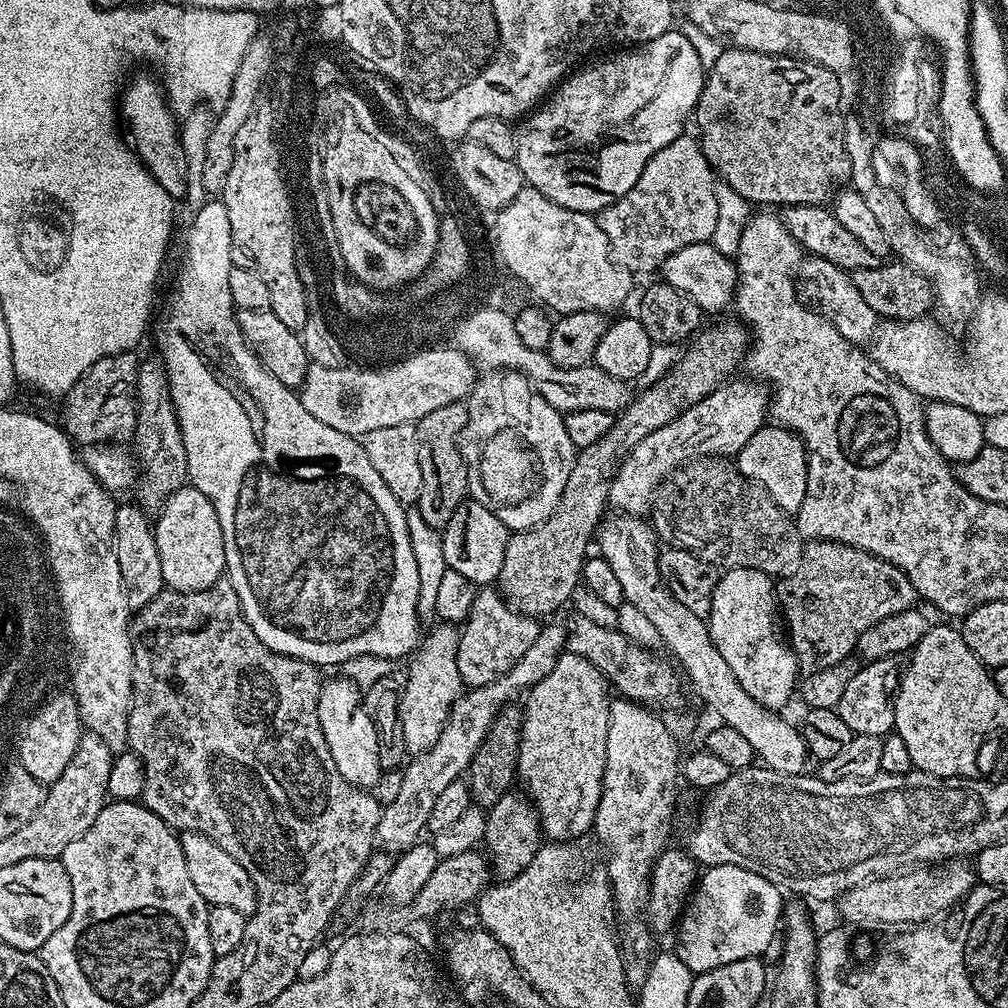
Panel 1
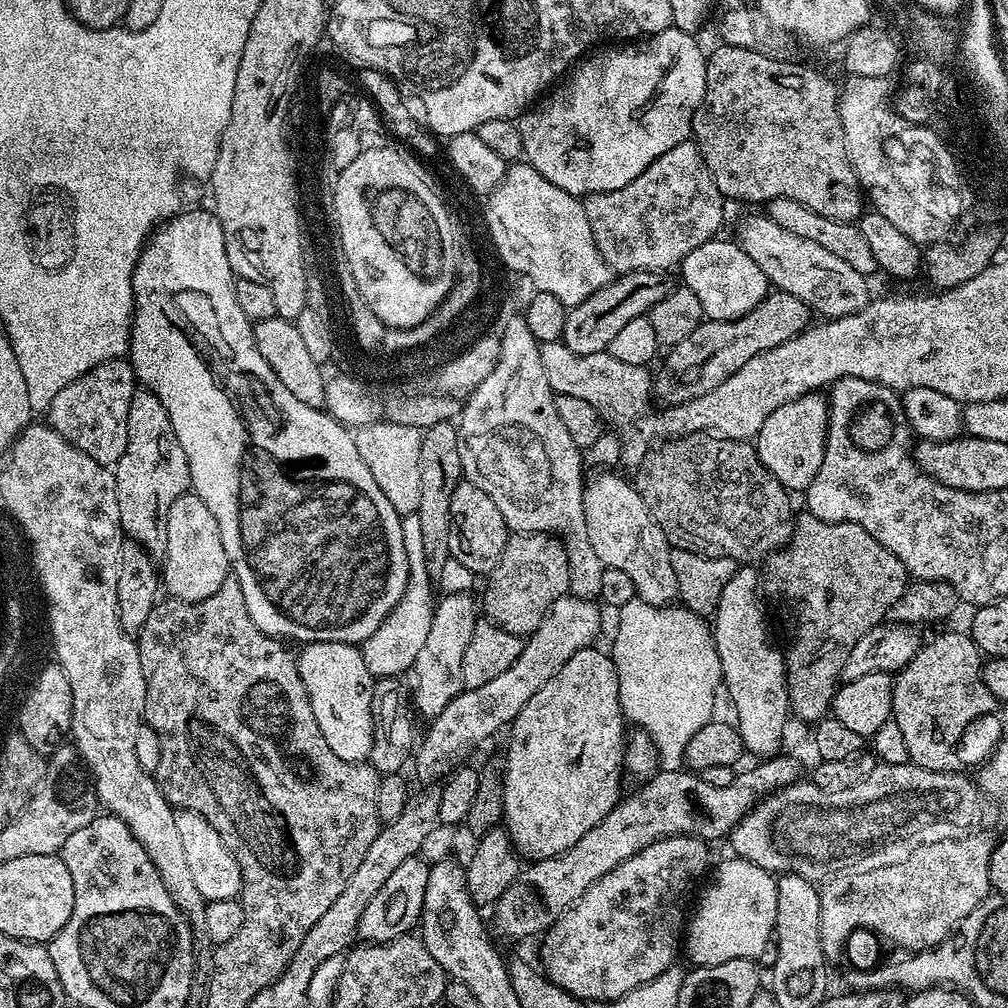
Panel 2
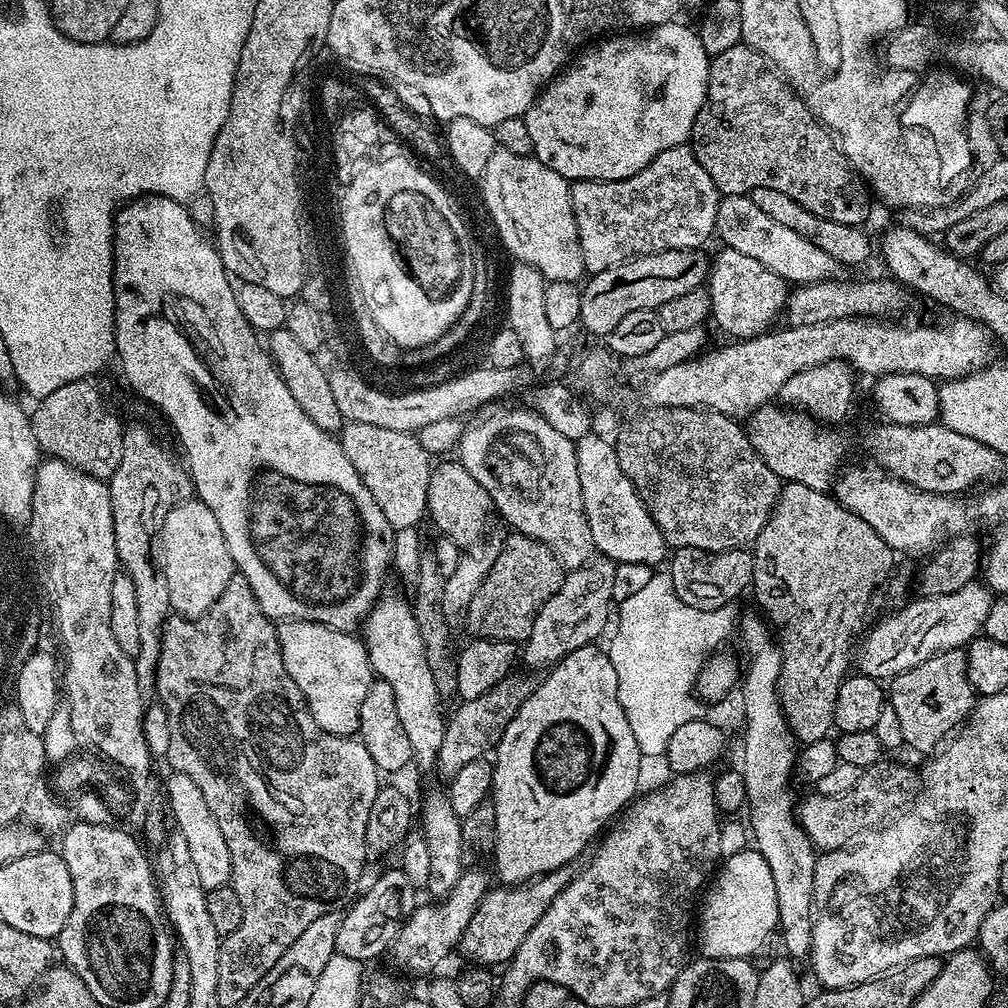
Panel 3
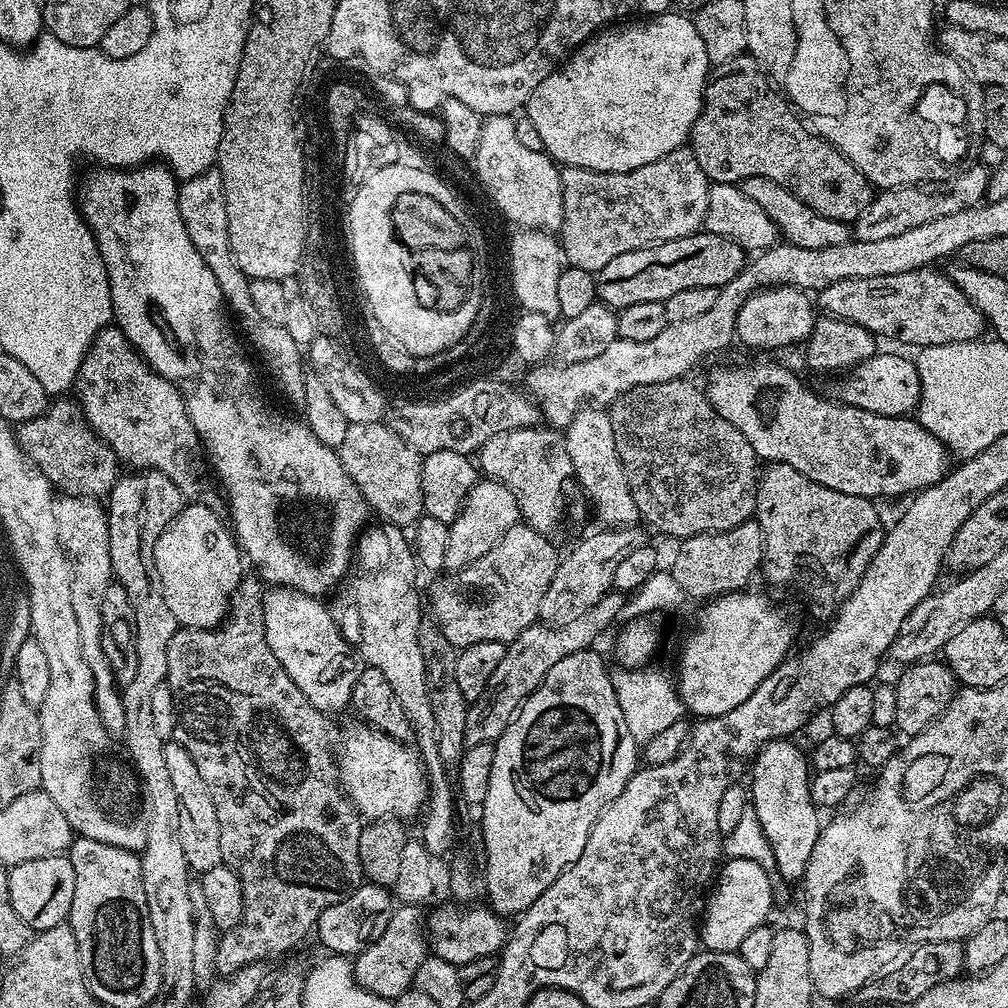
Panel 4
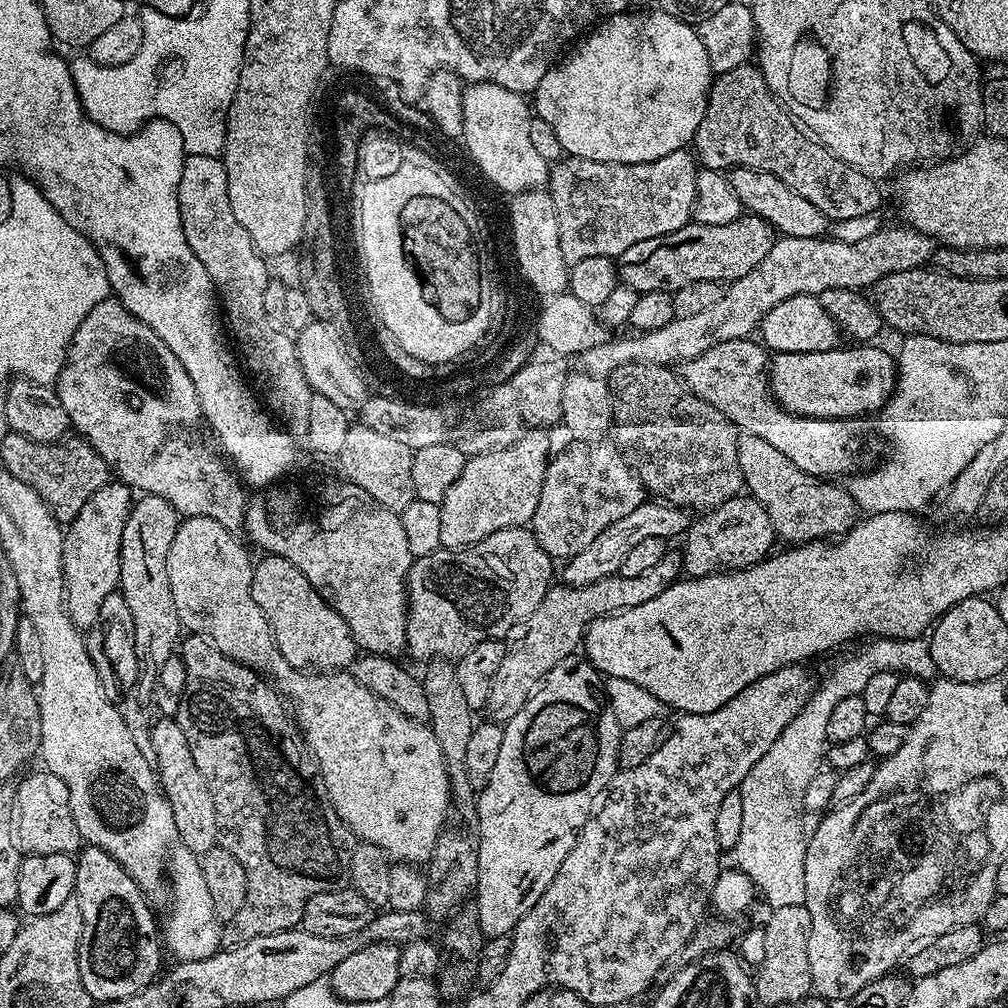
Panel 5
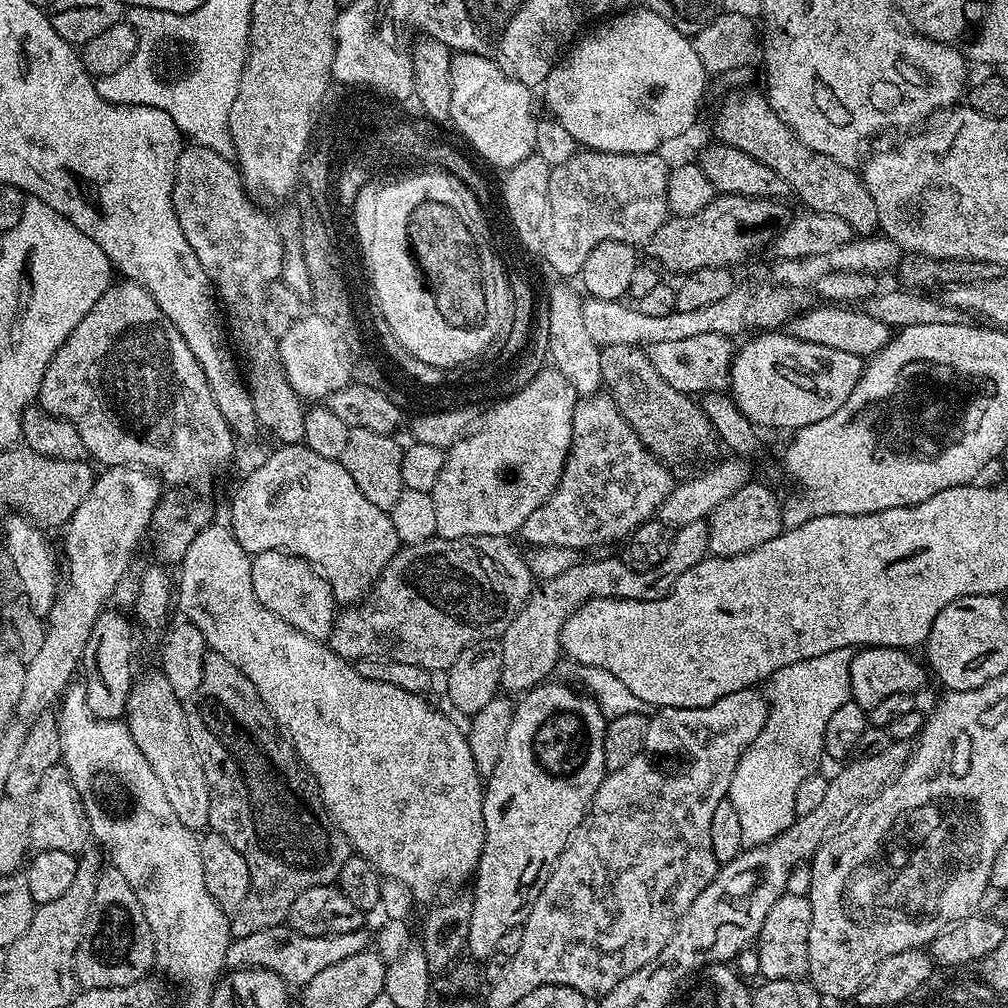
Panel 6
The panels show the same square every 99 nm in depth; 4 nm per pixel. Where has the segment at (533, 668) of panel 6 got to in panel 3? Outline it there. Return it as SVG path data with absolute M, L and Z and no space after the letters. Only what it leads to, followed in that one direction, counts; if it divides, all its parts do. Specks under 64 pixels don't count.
M509 674L505 680L498 682L498 686L486 690L482 698L463 701L459 705L461 708L453 716L451 713L447 717L442 734L442 750L438 752L434 769L435 775L441 776L441 781L452 780L454 774L462 770L462 766L487 757L499 744L506 726L510 726L514 714L520 709L522 702L526 702L534 687L533 681L530 682L526 677L516 675Z

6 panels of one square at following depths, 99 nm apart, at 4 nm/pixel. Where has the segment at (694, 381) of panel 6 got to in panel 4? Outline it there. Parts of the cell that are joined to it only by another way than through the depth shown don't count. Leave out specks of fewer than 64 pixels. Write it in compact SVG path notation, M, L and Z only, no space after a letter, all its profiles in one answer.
M736 364L733 368L716 368L708 376L706 395L710 406L750 442L761 461L794 466L798 474L806 474L806 478L814 478L814 482L822 482L822 486L830 486L830 490L842 490L842 494L908 498L923 488L934 486L934 482L950 471L950 453L946 445L922 427L919 420L911 415L883 416L841 404L835 399L823 400L780 364Z

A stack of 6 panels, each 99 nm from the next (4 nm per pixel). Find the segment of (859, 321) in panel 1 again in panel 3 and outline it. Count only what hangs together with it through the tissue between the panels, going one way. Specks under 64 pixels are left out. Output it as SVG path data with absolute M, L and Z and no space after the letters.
M751 195L723 197L716 215L715 235L720 236L720 244L726 248L738 250L738 254L746 254L746 258L754 258L762 262L774 274L778 274L789 285L817 284L823 280L835 280L841 275L842 266L826 250L818 250L814 242L806 242L802 234L794 234L786 226L774 222L763 210L754 206Z

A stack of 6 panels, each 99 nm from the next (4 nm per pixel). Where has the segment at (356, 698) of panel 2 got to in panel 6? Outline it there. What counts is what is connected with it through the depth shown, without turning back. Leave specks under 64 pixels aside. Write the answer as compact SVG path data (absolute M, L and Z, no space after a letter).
M278 550L257 552L252 556L250 582L254 582L256 600L262 602L266 610L278 614L282 622L294 626L294 630L314 640L324 640L331 636L332 626L338 615L338 605L332 597L332 587L307 560Z

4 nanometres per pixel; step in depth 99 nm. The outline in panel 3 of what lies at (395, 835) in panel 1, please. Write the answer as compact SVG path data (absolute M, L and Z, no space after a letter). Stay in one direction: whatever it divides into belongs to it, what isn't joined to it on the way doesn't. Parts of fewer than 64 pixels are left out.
M598 556L590 560L588 565L573 568L565 575L556 593L538 610L528 639L522 644L522 660L532 668L547 669L556 665L566 654L599 641L604 627L607 624L609 627L610 613L614 608L612 595L616 565L608 557Z

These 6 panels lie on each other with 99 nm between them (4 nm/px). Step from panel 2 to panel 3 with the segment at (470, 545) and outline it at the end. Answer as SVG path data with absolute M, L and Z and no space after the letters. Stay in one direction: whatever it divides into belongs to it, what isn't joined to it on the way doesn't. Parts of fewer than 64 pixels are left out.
M459 459L441 460L444 461L437 463L430 474L427 519L432 519L439 535L448 536L461 546L474 544L485 535L484 527L488 524L488 515L493 515L494 512L492 499L486 494L486 490L482 490L482 486L478 486L470 470L466 470L466 466L462 466Z

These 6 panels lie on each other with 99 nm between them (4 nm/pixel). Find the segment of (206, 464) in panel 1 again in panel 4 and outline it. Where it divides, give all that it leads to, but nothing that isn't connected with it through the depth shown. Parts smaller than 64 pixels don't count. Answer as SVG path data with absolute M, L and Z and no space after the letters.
M149 162L143 166L127 170L101 167L96 171L100 172L90 173L79 185L78 207L80 215L84 217L88 224L88 229L94 234L96 248L102 254L102 262L106 266L115 327L120 328L122 334L126 334L126 338L136 347L141 358L158 375L176 385L180 393L183 394L190 422L194 426L194 430L200 435L200 443L204 445L205 453L210 461L211 471L226 497L227 511L232 511L231 531L234 533L247 563L251 567L253 564L254 567L260 568L256 570L258 570L261 581L272 586L297 588L299 592L305 592L308 596L317 598L323 597L325 595L323 592L329 591L328 593L331 593L349 575L354 564L356 541L369 523L368 516L370 517L368 504L362 498L358 486L354 486L350 474L346 474L346 470L340 461L339 451L318 442L318 438L314 438L314 434L308 429L308 425L299 419L296 419L297 421L287 420L282 413L271 412L268 409L268 404L264 401L264 396L260 393L255 378L252 377L252 368L248 365L243 350L240 349L241 341L238 339L237 333L235 331L233 331L234 333L228 332L229 317L224 309L224 295L218 286L218 278L214 278L214 274L210 274L210 266L206 266L206 262L202 262L202 254L198 254L198 250L194 250L194 242L190 242L190 234L186 234L186 226L182 226L182 214L178 214L180 189L176 177L172 175L172 169L160 162Z

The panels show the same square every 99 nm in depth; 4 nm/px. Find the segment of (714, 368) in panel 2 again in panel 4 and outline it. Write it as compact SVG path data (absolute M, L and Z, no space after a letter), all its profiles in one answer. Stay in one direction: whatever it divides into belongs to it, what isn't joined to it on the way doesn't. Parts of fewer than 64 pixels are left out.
M929 266L906 270L906 274L882 274L878 278L842 278L842 282L819 289L819 311L862 326L877 338L885 336L900 344L913 344L916 350L981 339L986 332L984 315L962 294L951 275L943 276L936 270Z

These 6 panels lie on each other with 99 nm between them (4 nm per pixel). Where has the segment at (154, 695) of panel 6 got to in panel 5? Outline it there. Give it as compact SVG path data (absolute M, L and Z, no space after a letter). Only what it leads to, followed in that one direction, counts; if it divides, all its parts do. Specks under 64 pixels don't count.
M160 718L152 725L150 735L155 752L154 767L160 777L160 787L172 807L180 843L197 854L217 847L220 835L214 814L214 798L210 798L210 786L206 786L206 778L202 778L194 754L190 754L190 742L186 742L182 726L175 719Z

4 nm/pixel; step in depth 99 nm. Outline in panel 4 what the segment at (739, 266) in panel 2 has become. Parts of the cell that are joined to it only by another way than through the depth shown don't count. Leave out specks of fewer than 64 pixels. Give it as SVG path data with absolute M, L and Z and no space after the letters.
M781 284L779 288L761 288L745 298L738 310L736 319L736 340L744 343L748 348L786 348L790 344L803 345L816 325L818 316L814 311L814 304L808 301L809 293L803 288L791 288Z

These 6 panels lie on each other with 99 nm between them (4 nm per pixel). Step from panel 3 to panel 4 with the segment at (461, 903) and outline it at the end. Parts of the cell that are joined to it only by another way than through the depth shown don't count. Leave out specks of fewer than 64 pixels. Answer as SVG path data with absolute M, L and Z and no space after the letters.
M400 904L382 935L356 953L352 973L358 986L391 1002L413 987L418 968L429 955L430 945L422 931L421 905Z

